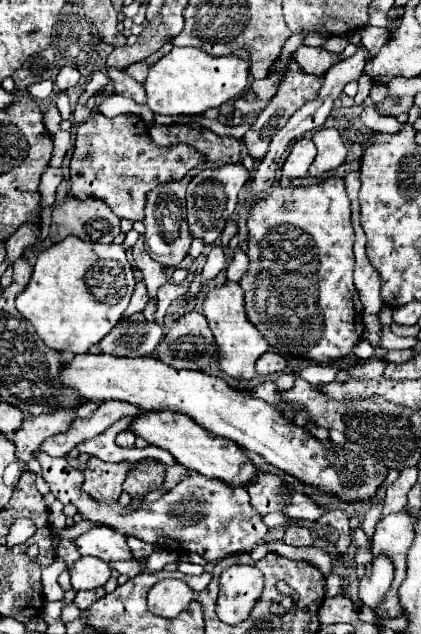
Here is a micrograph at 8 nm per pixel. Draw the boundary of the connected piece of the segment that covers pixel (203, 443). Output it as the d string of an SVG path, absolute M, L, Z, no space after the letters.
M169 411L141 413L129 423L129 431L137 437L143 437L149 445L169 451L183 467L197 471L205 477L217 477L229 485L247 485L257 475L257 469L245 455L245 449L241 449L237 443L229 439L211 435L185 413L169 413Z

